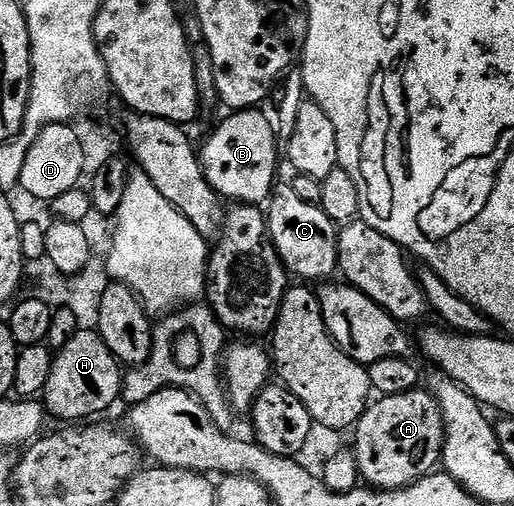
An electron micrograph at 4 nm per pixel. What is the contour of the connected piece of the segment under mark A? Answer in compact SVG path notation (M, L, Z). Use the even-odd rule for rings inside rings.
M416 390L396 396L380 395L378 399L368 407L353 429L353 451L360 477L370 487L394 490L432 475L443 454L443 415L435 397L430 391Z

